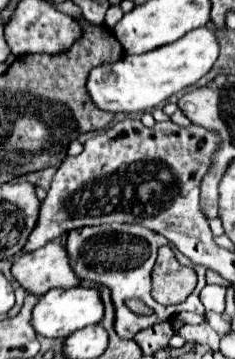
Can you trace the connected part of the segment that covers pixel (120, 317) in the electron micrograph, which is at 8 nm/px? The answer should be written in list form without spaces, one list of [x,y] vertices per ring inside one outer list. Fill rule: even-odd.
[[[99,225],[99,227],[83,227],[83,229],[73,229],[67,233],[67,255],[69,255],[69,265],[71,269],[77,273],[77,277],[85,283],[95,283],[95,285],[105,285],[111,289],[111,299],[113,299],[113,307],[115,307],[115,333],[131,339],[137,331],[147,329],[155,323],[167,321],[171,317],[175,317],[181,311],[193,311],[203,315],[203,305],[199,301],[199,291],[205,287],[205,267],[195,265],[189,257],[185,257],[183,253],[175,253],[179,263],[193,267],[199,275],[199,283],[197,283],[197,291],[193,291],[187,301],[179,303],[179,305],[159,305],[153,297],[151,297],[151,285],[153,285],[153,265],[155,265],[155,257],[157,257],[157,249],[161,245],[171,245],[169,239],[165,239],[163,235],[155,235],[153,231],[141,227],[141,225]],[[127,299],[141,299],[153,313],[151,315],[137,315],[127,307]]]

